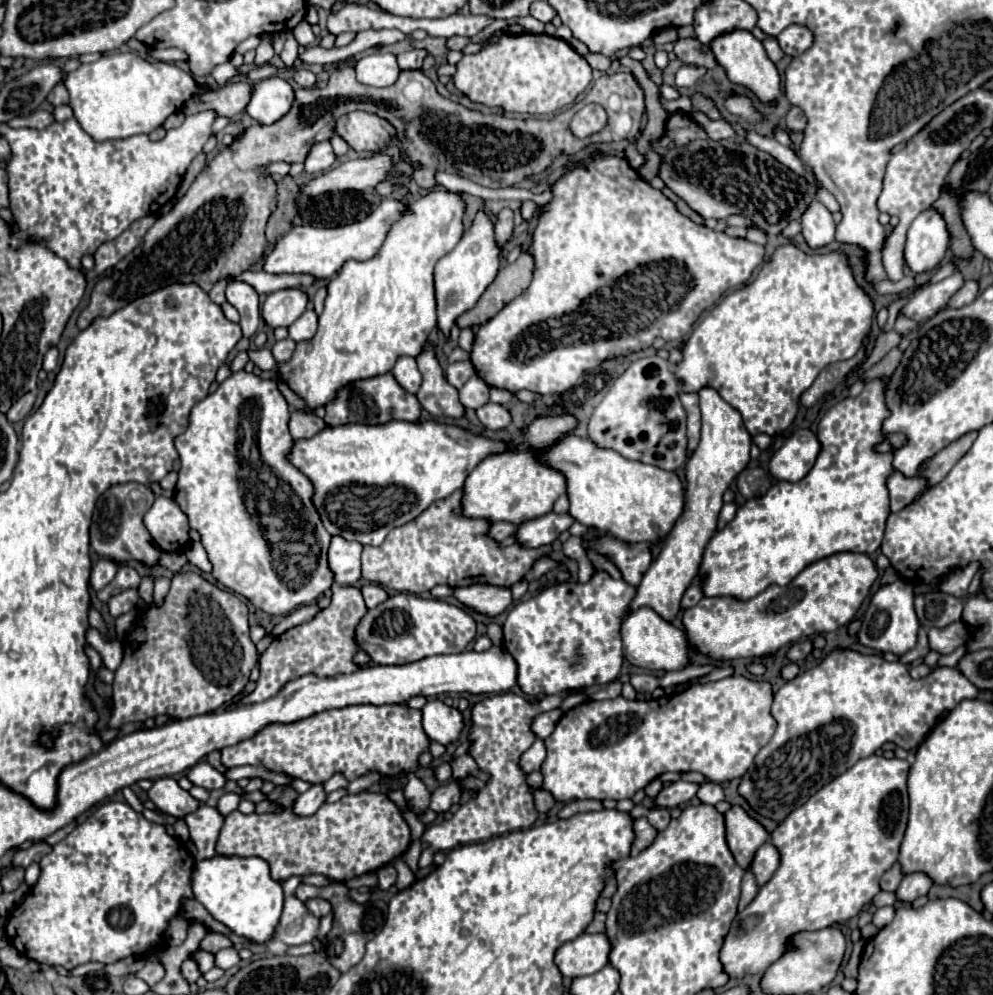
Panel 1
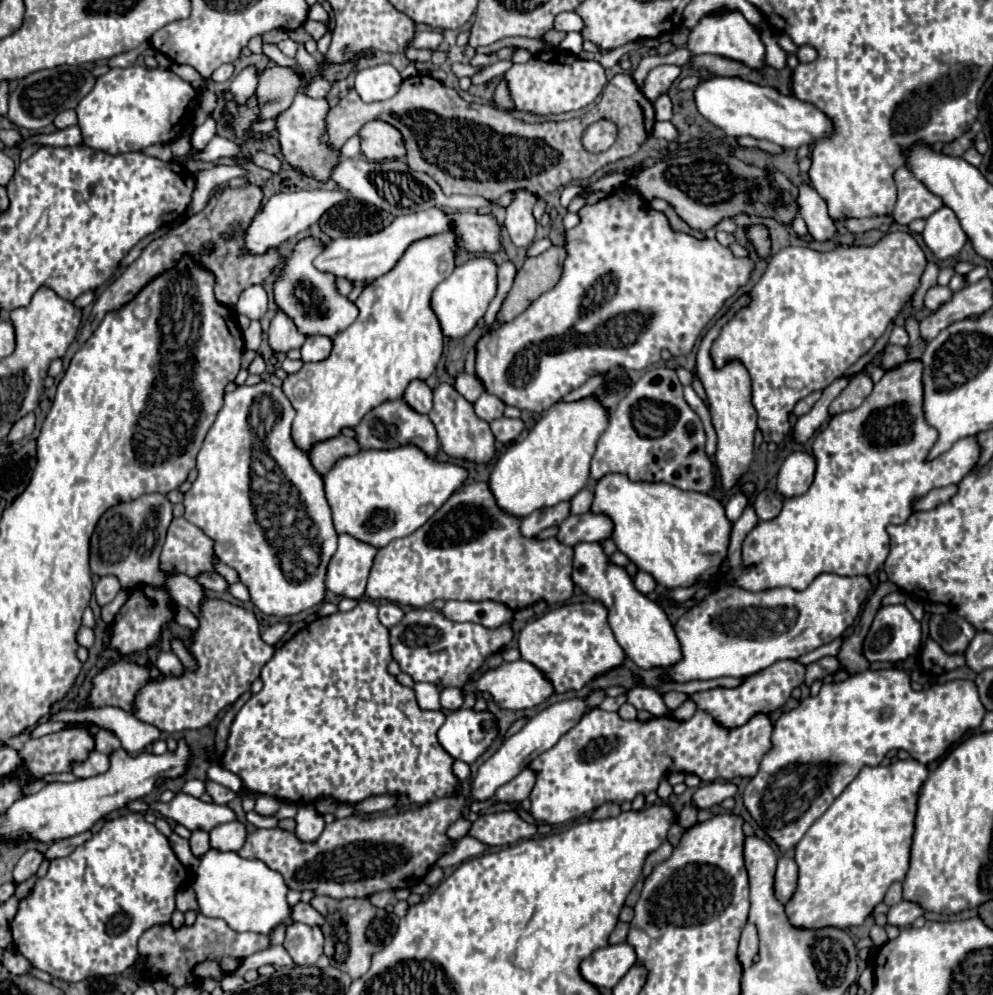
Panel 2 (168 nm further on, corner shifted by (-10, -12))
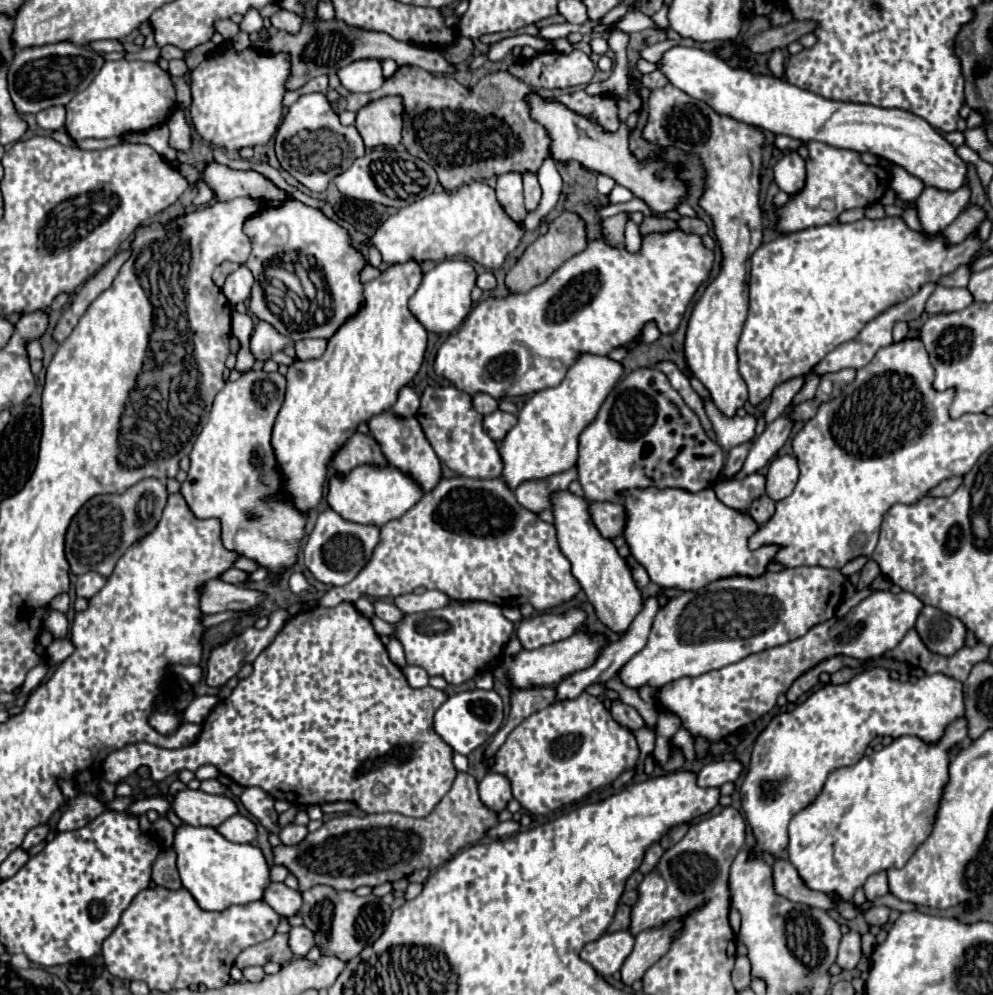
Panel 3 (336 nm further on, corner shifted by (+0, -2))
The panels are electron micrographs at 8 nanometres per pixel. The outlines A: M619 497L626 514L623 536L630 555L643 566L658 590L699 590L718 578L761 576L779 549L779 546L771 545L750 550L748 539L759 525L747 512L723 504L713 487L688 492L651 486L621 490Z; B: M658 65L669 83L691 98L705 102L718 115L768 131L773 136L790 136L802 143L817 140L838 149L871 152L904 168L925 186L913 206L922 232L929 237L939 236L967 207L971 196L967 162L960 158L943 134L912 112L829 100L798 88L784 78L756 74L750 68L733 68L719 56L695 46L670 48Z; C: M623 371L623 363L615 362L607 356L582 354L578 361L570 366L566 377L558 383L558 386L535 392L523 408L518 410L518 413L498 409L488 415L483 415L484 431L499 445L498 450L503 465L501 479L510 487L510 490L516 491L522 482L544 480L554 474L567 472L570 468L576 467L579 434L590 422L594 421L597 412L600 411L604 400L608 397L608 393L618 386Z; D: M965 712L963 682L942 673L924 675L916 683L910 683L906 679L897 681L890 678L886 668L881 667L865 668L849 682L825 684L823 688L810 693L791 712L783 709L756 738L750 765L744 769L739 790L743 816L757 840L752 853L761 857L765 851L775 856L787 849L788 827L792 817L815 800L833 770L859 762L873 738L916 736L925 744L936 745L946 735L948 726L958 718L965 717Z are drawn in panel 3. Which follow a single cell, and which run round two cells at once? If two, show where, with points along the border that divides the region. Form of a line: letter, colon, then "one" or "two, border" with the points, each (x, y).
A: one
B: two, border (967, 185), (962, 185), (954, 191), (946, 191), (932, 186), (925, 187)
C: two, border (516, 414), (515, 424), (499, 443)
D: one

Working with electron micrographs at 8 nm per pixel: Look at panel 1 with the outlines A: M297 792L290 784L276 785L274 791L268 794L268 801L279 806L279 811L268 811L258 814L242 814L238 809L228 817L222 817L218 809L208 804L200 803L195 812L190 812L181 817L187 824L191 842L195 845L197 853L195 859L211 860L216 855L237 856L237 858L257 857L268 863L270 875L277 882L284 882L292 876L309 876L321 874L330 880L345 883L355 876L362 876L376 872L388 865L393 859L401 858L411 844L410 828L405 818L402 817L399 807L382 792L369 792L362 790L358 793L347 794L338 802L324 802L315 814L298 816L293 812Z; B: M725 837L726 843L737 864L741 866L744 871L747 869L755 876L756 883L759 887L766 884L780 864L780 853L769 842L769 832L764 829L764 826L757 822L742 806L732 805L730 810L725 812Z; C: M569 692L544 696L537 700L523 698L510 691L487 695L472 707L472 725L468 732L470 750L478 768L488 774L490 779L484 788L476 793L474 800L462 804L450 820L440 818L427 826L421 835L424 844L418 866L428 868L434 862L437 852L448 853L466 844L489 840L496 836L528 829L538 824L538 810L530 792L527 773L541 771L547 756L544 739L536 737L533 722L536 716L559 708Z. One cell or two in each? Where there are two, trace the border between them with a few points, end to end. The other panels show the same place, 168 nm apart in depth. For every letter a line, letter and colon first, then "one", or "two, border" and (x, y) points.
A: two, border (225, 817), (214, 845), (214, 850), (217, 854)
B: two, border (768, 841), (753, 854), (748, 866), (749, 868)
C: two, border (537, 738), (521, 754), (519, 760), (520, 767), (526, 773)

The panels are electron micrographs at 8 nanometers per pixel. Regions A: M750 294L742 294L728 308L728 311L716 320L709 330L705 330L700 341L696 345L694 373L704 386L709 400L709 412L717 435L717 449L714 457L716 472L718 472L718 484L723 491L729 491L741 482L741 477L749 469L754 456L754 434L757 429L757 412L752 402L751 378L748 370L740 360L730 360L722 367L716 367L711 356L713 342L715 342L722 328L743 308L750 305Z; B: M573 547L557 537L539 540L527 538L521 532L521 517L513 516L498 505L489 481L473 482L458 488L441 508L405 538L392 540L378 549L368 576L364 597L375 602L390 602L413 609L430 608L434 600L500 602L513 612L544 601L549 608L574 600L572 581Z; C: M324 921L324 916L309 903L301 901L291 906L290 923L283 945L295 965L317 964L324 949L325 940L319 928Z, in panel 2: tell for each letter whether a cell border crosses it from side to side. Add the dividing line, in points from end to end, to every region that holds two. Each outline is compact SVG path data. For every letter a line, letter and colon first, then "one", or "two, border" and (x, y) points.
A: one
B: one
C: two, border (290, 921), (293, 920), (307, 925), (318, 926)

